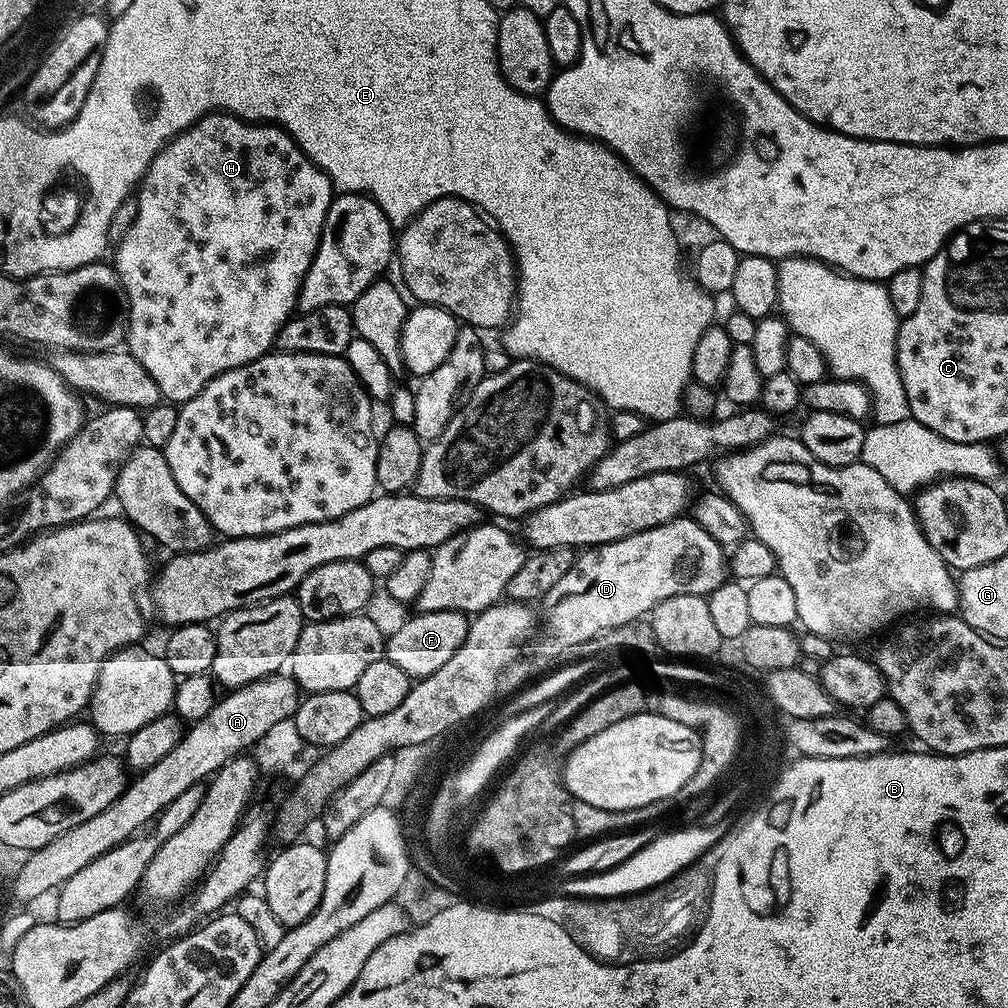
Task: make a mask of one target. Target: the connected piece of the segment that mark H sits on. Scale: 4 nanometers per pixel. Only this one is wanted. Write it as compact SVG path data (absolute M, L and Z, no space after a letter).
M209 112L191 124L185 132L168 141L154 162L150 162L138 185L137 217L126 230L125 236L115 245L114 267L128 295L127 351L132 352L134 358L138 358L138 362L142 362L142 367L150 373L150 378L158 382L158 390L165 401L176 406L185 404L214 378L218 378L218 374L254 362L259 356L266 356L273 351L278 330L290 319L296 308L296 299L306 270L310 270L310 262L316 253L320 231L333 195L331 178L299 148L290 133L267 122L240 120L229 112Z

